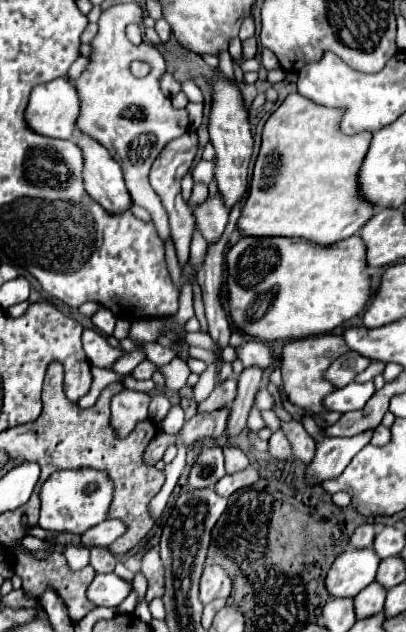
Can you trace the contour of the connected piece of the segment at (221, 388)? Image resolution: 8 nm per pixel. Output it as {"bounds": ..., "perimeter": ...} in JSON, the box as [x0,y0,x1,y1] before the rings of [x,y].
{"bounds":[197,379,237,413],"perimeter":[[[227,379],[225,383],[217,385],[213,389],[213,393],[197,407],[197,413],[211,413],[211,411],[227,407],[235,399],[235,393],[237,393],[237,381],[235,379]]]}

